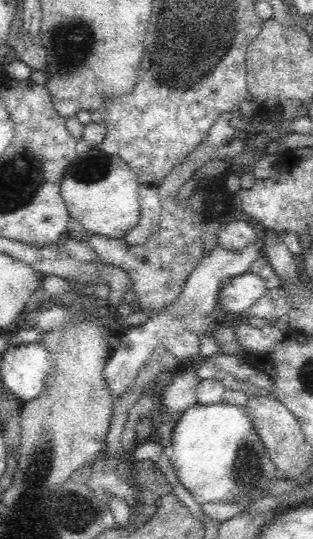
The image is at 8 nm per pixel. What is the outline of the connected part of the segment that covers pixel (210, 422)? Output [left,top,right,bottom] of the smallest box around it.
[172,403,281,504]

